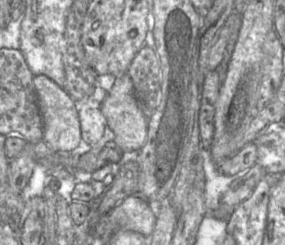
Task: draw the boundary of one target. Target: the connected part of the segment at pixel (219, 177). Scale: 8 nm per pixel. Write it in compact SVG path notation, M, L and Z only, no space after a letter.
M208 149L202 150L202 163L205 171L204 203L207 213L213 213L220 208L222 196L235 177L218 171Z

